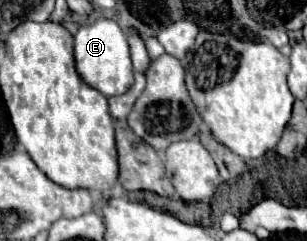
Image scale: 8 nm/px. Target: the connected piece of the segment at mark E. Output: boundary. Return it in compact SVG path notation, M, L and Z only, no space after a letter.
M97 19L83 25L75 35L75 63L83 81L105 97L123 95L133 83L133 65L129 55L129 43L123 29L113 19Z

